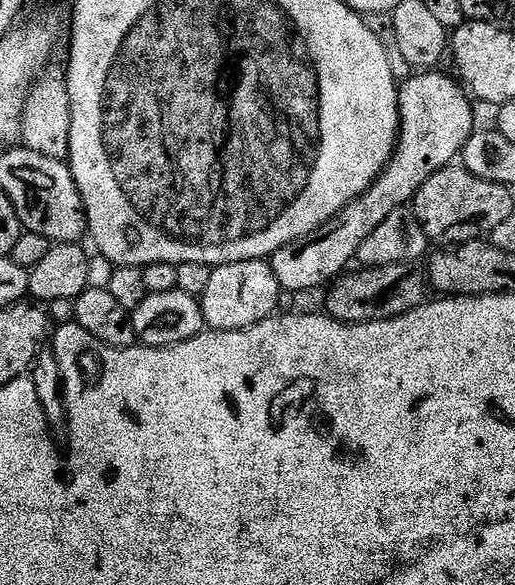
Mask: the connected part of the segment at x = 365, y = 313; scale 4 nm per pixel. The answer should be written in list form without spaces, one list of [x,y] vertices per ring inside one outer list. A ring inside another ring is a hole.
[[[402,263],[378,269],[362,268],[357,272],[361,273],[350,272],[342,276],[328,290],[330,291],[329,298],[326,299],[324,308],[328,316],[335,318],[336,321],[347,325],[361,325],[365,321],[386,321],[426,304],[427,277],[422,270],[420,273],[417,267]]]

